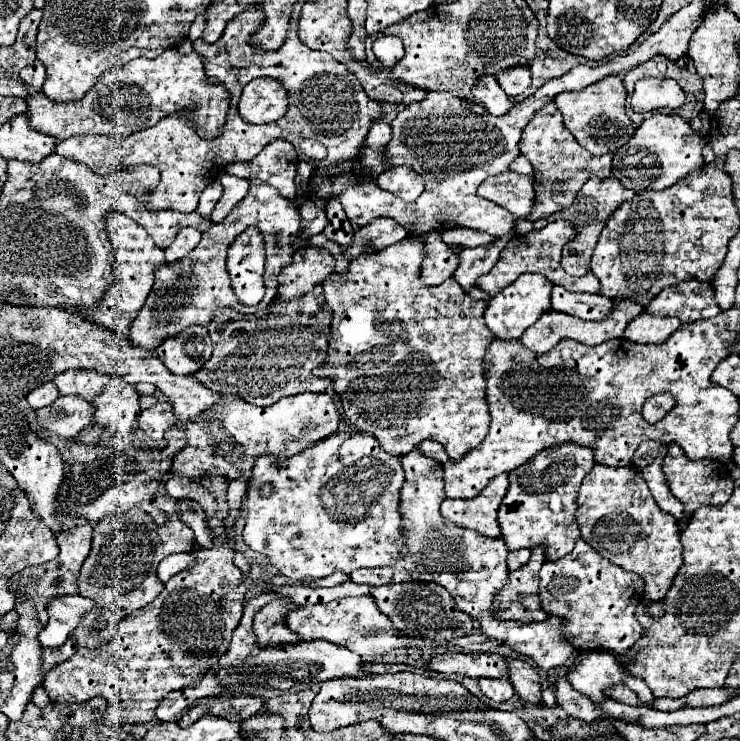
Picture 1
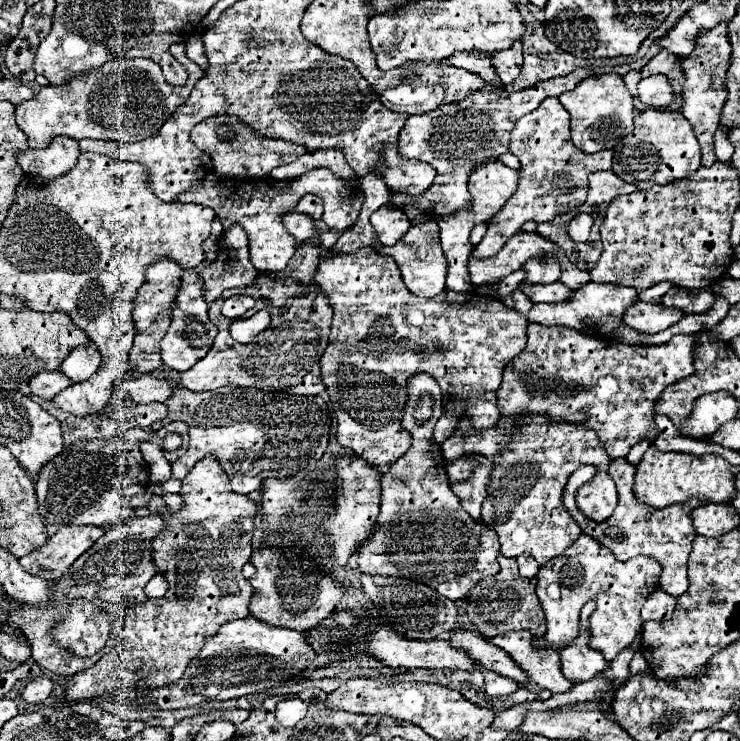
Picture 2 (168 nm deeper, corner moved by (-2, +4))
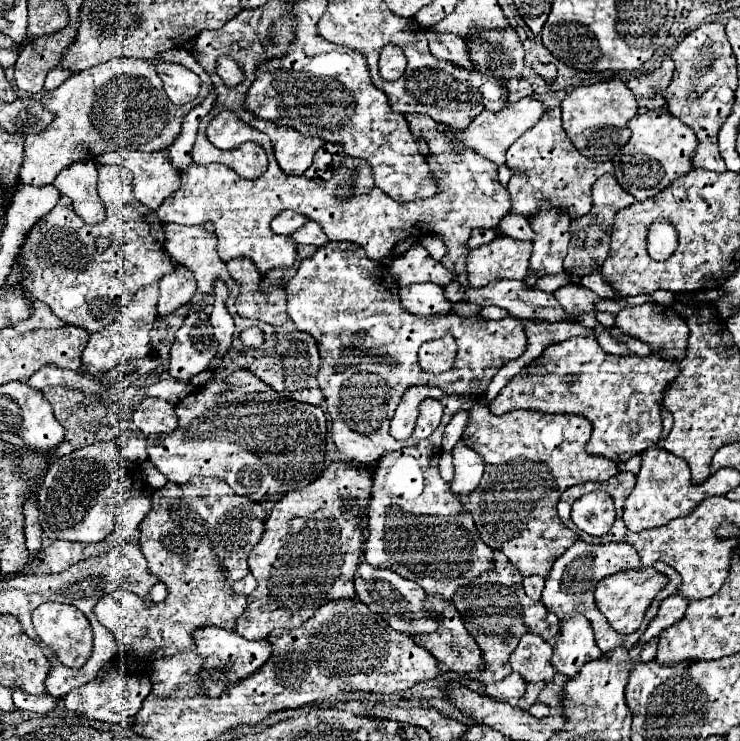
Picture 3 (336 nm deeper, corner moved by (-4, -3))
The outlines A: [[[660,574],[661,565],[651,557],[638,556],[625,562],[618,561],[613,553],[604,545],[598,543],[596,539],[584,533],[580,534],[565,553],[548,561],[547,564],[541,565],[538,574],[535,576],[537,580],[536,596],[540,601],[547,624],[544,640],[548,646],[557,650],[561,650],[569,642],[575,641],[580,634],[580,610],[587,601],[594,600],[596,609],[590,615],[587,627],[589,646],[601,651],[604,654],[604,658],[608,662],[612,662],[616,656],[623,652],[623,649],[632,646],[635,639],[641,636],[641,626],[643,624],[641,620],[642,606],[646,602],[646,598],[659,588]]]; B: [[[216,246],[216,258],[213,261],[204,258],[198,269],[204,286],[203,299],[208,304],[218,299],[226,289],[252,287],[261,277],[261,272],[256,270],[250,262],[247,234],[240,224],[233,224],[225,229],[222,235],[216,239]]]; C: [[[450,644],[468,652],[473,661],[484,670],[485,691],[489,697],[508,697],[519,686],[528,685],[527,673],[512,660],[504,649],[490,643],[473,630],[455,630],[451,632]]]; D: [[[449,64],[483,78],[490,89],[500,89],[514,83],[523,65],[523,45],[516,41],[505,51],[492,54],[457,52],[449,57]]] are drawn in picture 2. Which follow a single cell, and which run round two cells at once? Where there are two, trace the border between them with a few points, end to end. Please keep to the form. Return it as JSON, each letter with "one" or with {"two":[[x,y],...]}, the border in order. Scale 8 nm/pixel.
{"A":"one","B":"one","C":{"two":[[484,671],[487,669],[507,676],[519,685]]},"D":{"two":[[490,55],[492,68],[501,86]]}}

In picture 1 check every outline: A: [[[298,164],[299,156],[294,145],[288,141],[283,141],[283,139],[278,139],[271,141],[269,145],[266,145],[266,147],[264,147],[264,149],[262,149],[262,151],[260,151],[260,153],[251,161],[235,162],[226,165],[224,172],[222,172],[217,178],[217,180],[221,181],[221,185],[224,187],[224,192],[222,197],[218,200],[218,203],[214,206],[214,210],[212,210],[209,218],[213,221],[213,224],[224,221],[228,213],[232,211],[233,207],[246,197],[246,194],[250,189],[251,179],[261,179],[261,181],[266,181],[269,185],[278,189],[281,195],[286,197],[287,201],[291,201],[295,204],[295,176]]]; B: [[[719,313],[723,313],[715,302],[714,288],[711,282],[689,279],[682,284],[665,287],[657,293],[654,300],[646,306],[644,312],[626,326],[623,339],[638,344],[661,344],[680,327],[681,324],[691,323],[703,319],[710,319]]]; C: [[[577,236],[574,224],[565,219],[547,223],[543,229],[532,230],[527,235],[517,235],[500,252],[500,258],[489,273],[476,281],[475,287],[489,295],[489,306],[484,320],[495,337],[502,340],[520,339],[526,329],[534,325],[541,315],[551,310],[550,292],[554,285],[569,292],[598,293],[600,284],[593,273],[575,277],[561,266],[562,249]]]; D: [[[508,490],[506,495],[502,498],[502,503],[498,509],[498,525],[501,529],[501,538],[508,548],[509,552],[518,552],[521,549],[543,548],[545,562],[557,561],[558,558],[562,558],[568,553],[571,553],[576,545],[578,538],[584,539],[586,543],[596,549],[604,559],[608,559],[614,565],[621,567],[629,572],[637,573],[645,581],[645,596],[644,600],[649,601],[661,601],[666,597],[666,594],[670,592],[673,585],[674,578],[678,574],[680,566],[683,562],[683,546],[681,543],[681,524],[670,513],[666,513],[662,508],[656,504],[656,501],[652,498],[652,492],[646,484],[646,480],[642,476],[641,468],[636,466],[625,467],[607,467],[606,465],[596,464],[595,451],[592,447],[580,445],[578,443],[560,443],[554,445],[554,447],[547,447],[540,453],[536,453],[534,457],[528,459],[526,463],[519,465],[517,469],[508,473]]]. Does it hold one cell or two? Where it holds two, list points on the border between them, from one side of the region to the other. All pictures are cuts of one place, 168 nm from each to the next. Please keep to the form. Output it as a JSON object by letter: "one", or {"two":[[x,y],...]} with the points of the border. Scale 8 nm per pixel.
{"A":{"two":[[224,172],[237,176],[249,180]]},"B":{"two":[[644,310],[659,316],[675,316],[681,323]]},"C":{"two":[[553,285],[541,274],[523,272],[490,298]]},"D":{"two":[[595,463],[581,480],[576,493],[574,520],[581,537]]}}

